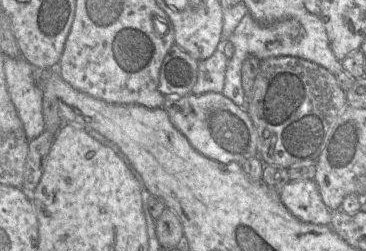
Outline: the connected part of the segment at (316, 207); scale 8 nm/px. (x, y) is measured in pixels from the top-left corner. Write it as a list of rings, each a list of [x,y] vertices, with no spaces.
[[[314,179],[289,181],[279,193],[279,198],[299,220],[330,225],[332,211],[323,203]]]

